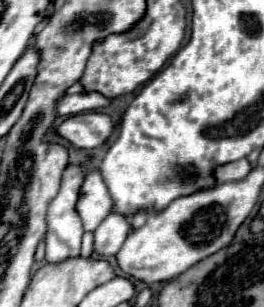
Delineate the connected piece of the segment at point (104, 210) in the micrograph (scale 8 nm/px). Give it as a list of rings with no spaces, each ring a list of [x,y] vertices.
[[[99,170],[89,172],[81,187],[81,196],[77,201],[77,211],[85,222],[85,230],[93,232],[105,220],[105,216],[111,212],[111,204],[113,204],[111,196],[107,192],[107,186],[105,186]]]

